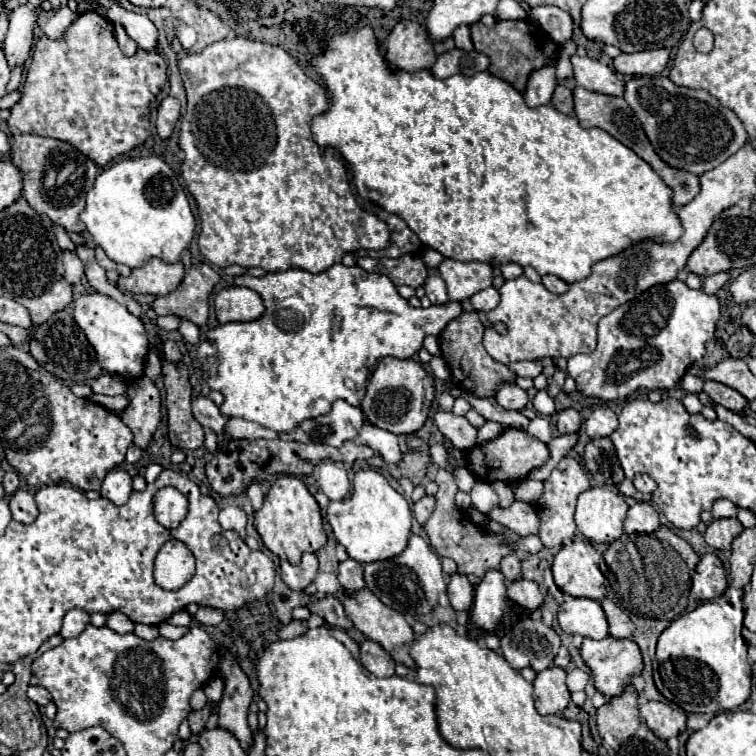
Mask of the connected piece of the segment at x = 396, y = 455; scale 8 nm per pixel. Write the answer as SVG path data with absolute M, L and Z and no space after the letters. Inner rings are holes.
M364 423L354 439L358 445L368 445L376 449L382 459L390 465L396 465L400 459L400 449L398 449L398 437L390 431L384 431L380 427L374 427L370 423Z

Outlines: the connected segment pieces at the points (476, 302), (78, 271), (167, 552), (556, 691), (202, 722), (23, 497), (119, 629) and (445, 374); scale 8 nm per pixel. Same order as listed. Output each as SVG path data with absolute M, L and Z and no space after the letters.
M488 287L488 289L482 289L480 293L476 293L470 299L470 303L476 311L490 311L500 303L500 293L494 287Z
M64 251L64 269L66 269L64 279L68 283L72 283L72 285L80 283L82 275L84 275L84 265L82 265L82 261L78 259L78 255L74 251Z
M166 541L156 555L154 579L162 589L180 589L195 572L195 558L182 541Z
M550 665L534 679L534 701L540 715L562 713L570 703L570 691L566 687L566 671Z
M208 702L201 710L192 711L188 716L189 727L192 735L199 734L205 728L211 713L212 703Z
M16 491L8 503L10 503L12 517L20 523L32 523L38 515L34 495L30 491Z
M110 613L106 625L114 629L116 633L130 633L134 629L134 623L130 617L124 617L124 613Z
M434 356L429 365L436 377L447 381L448 377L450 376L450 371L442 357Z

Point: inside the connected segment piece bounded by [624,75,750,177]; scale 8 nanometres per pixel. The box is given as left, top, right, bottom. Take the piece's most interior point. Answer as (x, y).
(689, 129)

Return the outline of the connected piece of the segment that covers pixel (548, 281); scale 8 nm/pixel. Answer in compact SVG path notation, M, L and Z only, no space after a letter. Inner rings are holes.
M544 275L544 277L542 277L542 285L544 285L548 291L552 291L552 293L566 293L566 291L568 291L568 283L562 281L562 279L556 277L556 275Z

